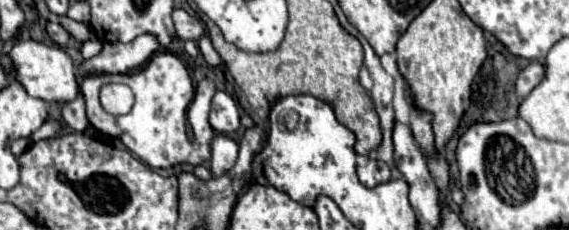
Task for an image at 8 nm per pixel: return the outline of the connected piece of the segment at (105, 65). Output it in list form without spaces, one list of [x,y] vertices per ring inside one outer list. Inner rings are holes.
[[[142,34],[136,40],[122,44],[104,44],[102,52],[90,60],[84,60],[76,68],[76,80],[78,84],[84,82],[88,76],[100,76],[100,74],[116,74],[116,72],[128,72],[132,68],[142,66],[156,50],[158,42],[150,34]]]

